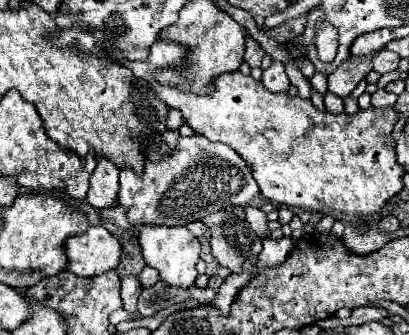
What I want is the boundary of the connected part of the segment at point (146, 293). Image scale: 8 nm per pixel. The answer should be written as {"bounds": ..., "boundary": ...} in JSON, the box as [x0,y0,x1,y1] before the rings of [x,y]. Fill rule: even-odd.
{"bounds":[137,276,217,316],"boundary":[[[199,276],[197,284],[195,284],[197,288],[193,286],[189,290],[171,288],[167,284],[157,282],[155,286],[141,290],[141,294],[139,294],[139,306],[137,306],[139,314],[141,316],[153,316],[153,314],[157,314],[157,312],[161,312],[161,310],[165,310],[165,308],[169,308],[173,304],[183,302],[183,300],[186,300],[183,309],[191,309],[201,305],[198,300],[187,300],[187,298],[199,298],[203,302],[211,302],[215,298],[217,290],[207,288],[207,282],[209,282],[207,276]],[[199,288],[205,288],[205,290],[199,290]]]}

